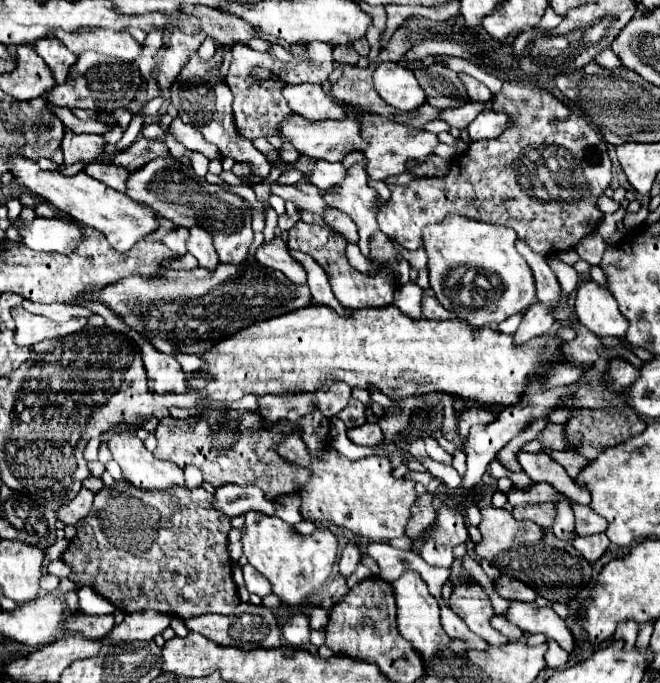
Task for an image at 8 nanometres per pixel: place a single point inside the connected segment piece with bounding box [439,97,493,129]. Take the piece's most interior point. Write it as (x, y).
(461, 117)

